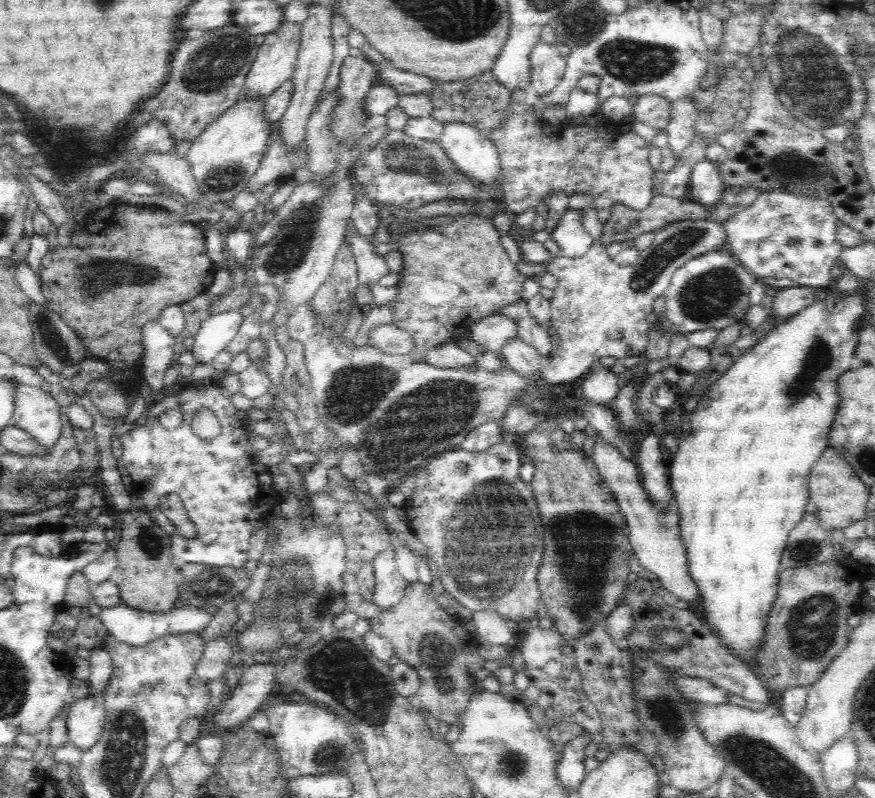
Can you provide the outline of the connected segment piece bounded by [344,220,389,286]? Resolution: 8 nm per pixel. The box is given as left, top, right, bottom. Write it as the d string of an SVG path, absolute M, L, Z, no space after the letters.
M351 220L346 224L344 239L348 241L348 245L354 253L354 258L356 258L360 285L374 286L374 284L380 284L382 278L389 274L389 268L385 256L381 256L374 251L376 243L363 238L355 230Z

